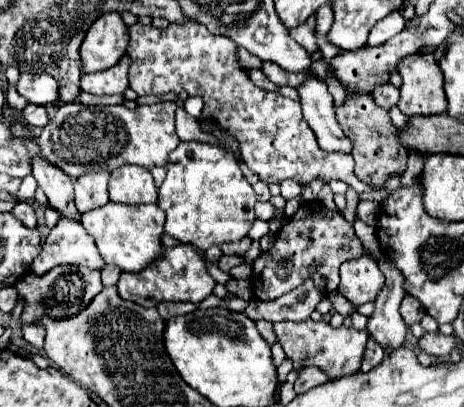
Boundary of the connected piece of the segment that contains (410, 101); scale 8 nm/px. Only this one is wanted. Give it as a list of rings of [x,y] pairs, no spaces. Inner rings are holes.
[[[415,52],[413,56],[405,56],[399,62],[399,76],[401,76],[403,84],[401,84],[401,98],[399,98],[397,108],[405,116],[445,114],[447,100],[445,100],[445,92],[443,92],[443,72],[431,52]]]

